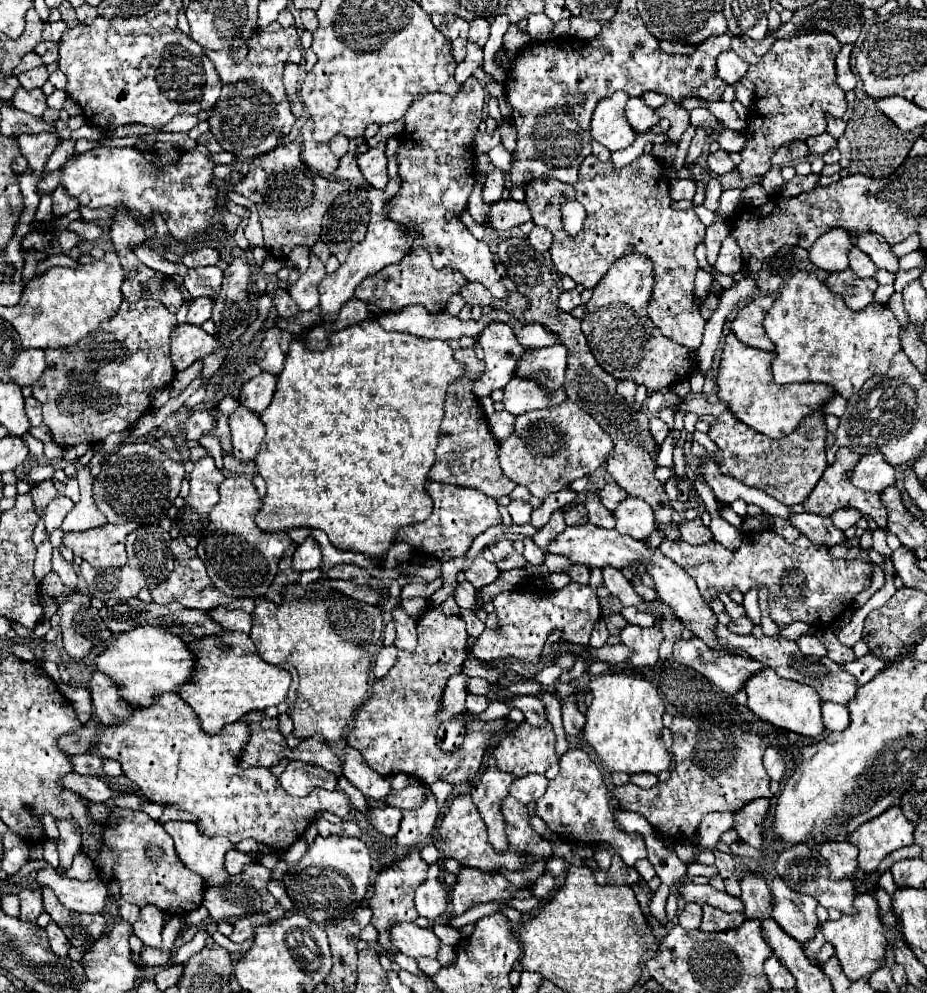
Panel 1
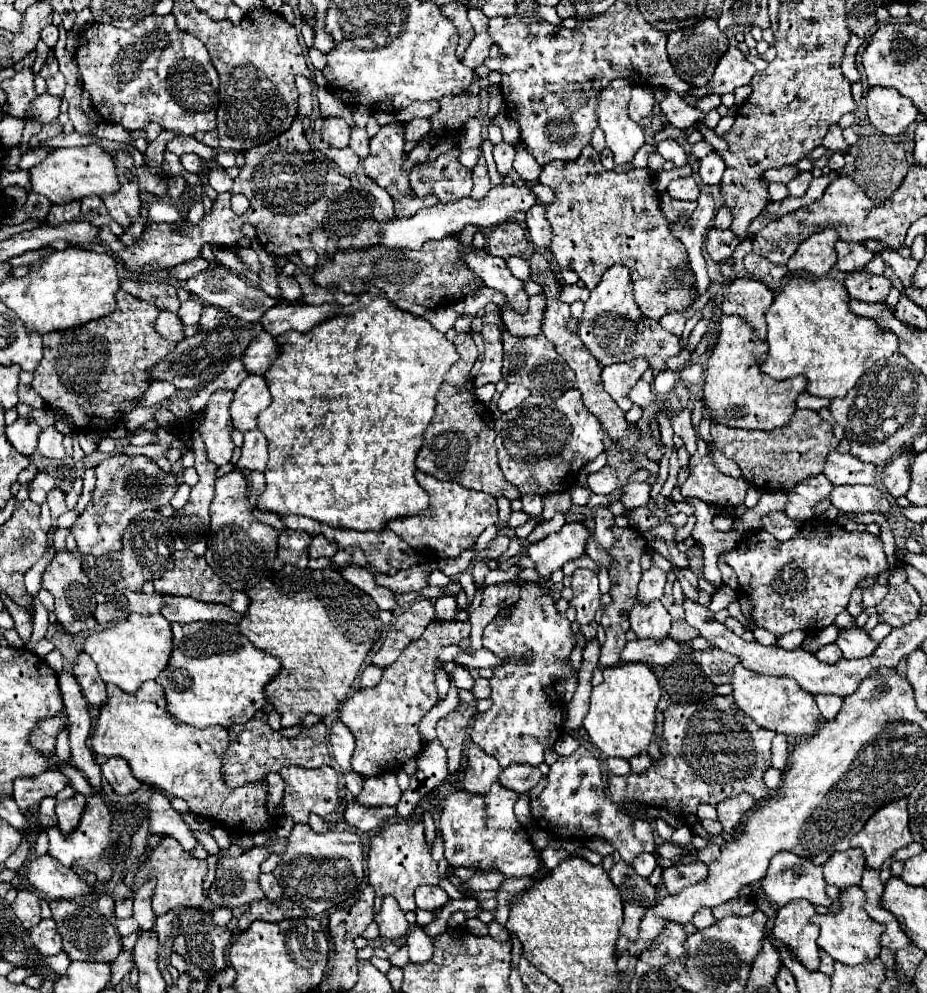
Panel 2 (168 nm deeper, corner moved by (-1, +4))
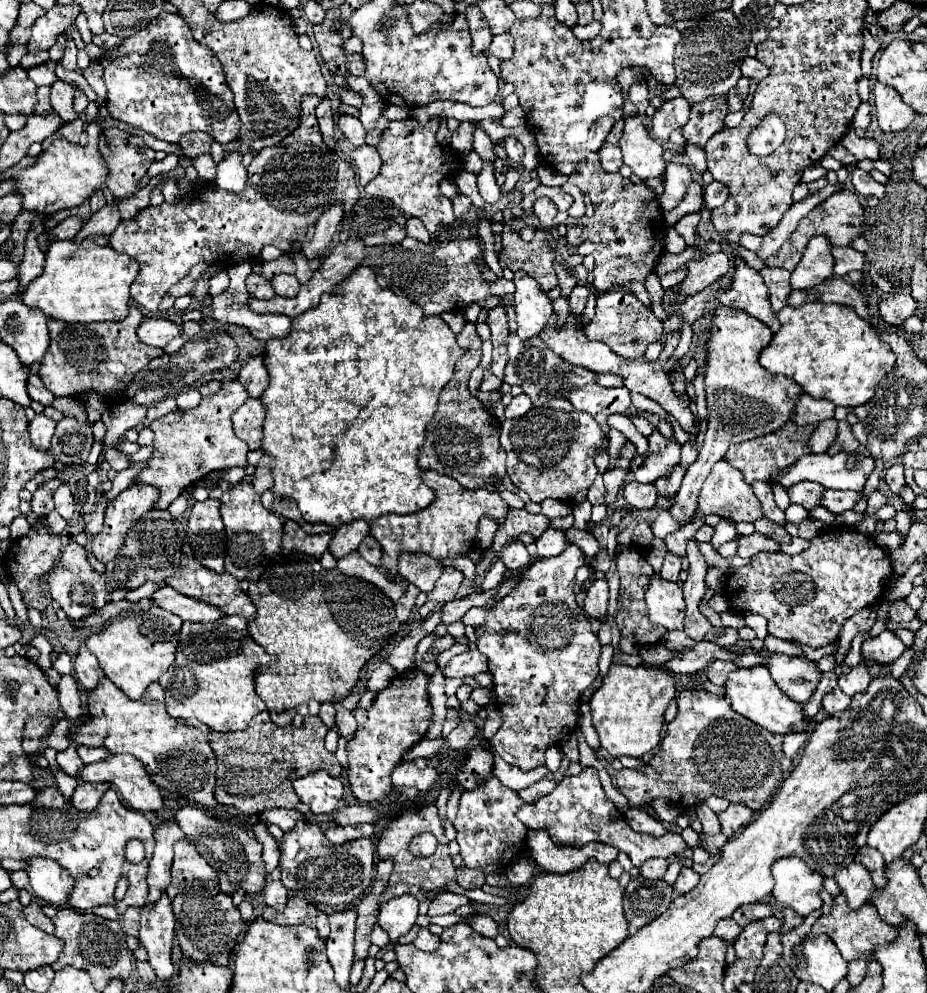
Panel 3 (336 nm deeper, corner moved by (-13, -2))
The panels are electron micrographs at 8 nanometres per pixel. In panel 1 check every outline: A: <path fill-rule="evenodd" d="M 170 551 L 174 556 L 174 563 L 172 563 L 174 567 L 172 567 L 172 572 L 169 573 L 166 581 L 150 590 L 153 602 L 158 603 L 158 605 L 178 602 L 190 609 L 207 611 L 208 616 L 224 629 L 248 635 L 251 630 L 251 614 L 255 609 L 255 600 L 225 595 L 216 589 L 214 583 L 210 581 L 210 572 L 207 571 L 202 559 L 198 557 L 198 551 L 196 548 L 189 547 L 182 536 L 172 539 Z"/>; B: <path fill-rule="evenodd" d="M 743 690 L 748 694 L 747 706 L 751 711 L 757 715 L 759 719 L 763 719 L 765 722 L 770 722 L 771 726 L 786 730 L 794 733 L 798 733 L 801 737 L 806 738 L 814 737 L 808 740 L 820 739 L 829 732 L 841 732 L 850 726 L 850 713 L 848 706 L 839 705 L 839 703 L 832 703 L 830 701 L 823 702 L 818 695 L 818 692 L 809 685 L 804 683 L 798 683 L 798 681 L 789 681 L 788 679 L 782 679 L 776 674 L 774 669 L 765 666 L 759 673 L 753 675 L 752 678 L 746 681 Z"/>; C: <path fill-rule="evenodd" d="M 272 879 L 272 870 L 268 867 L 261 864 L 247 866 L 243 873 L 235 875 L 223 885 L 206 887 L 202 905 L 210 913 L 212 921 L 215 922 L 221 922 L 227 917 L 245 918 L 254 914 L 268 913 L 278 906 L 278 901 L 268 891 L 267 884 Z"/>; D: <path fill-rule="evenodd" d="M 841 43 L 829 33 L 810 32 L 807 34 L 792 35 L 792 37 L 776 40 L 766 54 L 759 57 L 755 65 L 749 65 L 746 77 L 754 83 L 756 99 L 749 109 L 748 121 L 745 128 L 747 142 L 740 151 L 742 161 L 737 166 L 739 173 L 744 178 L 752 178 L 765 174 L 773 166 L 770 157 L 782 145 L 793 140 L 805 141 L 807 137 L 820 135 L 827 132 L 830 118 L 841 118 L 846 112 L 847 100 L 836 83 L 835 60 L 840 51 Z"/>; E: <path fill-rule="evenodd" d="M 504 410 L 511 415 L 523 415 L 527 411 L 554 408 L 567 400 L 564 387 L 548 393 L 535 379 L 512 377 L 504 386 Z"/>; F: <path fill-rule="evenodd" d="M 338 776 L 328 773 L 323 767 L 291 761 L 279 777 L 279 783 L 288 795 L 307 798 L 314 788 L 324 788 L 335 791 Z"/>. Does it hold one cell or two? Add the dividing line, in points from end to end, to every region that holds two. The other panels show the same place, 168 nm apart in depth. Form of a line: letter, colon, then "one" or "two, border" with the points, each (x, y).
A: two, border (208, 612), (218, 605), (223, 605), (231, 609), (243, 609), (250, 614)
B: two, border (822, 701), (820, 716), (827, 732)
C: one
D: one
E: one
F: one

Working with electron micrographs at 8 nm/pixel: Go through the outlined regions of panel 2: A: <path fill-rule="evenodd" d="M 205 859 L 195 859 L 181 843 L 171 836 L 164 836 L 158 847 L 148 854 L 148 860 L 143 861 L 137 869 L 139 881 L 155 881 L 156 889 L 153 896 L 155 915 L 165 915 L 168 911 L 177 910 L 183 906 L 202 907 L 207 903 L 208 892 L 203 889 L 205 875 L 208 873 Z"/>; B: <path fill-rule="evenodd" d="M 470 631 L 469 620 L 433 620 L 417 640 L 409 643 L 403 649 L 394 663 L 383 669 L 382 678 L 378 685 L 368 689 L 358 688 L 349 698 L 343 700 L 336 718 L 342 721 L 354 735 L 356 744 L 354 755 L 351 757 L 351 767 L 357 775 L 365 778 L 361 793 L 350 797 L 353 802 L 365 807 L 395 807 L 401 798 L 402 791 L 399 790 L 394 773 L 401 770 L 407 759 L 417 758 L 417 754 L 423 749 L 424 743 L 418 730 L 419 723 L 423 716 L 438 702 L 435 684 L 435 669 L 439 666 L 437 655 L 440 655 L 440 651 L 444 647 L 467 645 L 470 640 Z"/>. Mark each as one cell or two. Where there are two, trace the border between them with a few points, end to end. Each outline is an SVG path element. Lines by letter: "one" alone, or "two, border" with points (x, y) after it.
A: one
B: two, border (394, 772), (372, 774), (365, 778)

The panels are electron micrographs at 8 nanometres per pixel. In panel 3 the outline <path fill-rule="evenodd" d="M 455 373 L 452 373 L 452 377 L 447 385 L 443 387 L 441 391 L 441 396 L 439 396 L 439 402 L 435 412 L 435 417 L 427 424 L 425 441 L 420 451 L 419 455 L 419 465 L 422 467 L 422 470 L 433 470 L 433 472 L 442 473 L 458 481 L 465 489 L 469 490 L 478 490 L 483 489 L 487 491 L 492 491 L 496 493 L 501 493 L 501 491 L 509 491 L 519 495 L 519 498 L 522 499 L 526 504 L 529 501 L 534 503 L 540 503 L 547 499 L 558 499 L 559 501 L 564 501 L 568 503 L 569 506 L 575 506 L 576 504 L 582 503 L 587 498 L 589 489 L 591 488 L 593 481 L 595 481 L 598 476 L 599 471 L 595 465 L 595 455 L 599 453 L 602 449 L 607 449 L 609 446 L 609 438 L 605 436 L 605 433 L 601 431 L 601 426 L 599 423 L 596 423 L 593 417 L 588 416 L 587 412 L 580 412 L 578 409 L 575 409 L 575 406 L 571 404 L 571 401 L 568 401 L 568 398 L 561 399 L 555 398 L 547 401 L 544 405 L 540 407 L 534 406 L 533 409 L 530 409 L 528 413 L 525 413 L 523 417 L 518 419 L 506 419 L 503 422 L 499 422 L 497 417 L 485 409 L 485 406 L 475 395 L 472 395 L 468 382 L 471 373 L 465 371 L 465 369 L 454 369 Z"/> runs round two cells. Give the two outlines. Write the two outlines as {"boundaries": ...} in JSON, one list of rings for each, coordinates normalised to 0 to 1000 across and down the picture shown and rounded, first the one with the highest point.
{"boundaries":[[[[502,372],[490,373],[491,376],[488,376],[485,384],[476,394],[469,420],[461,427],[458,444],[452,458],[453,470],[455,473],[480,477],[502,492],[557,496],[569,508],[571,499],[561,494],[547,478],[546,457],[539,445],[542,425],[509,398],[505,389],[508,376]]],[[[599,401],[583,410],[576,409],[559,422],[543,423],[539,445],[546,457],[546,474],[551,485],[571,499],[572,505],[583,507],[590,503],[602,503],[620,510],[633,502],[640,484],[646,474],[642,468],[642,458],[657,449],[657,441],[648,434],[648,429],[633,415],[626,415],[613,401]]]]}

